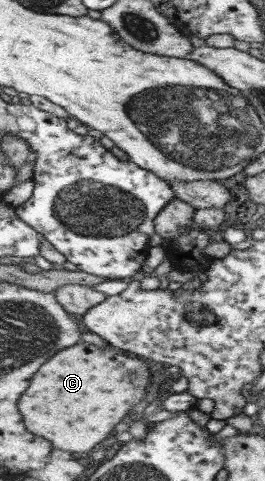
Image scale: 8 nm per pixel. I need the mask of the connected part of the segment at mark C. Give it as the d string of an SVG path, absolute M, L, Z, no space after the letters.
M80 341L78 345L71 349L63 349L57 353L39 373L35 375L35 381L31 381L31 389L23 395L23 401L19 401L19 409L27 421L27 429L31 433L47 437L53 441L57 449L71 451L71 453L85 453L95 449L99 443L109 439L109 435L115 431L115 427L123 421L123 417L133 409L133 405L139 403L139 409L143 406L143 395L145 395L145 385L152 381L157 381L157 375L163 369L152 360L138 357L131 359L125 357L122 351L117 348L107 346L105 351L93 343Z

